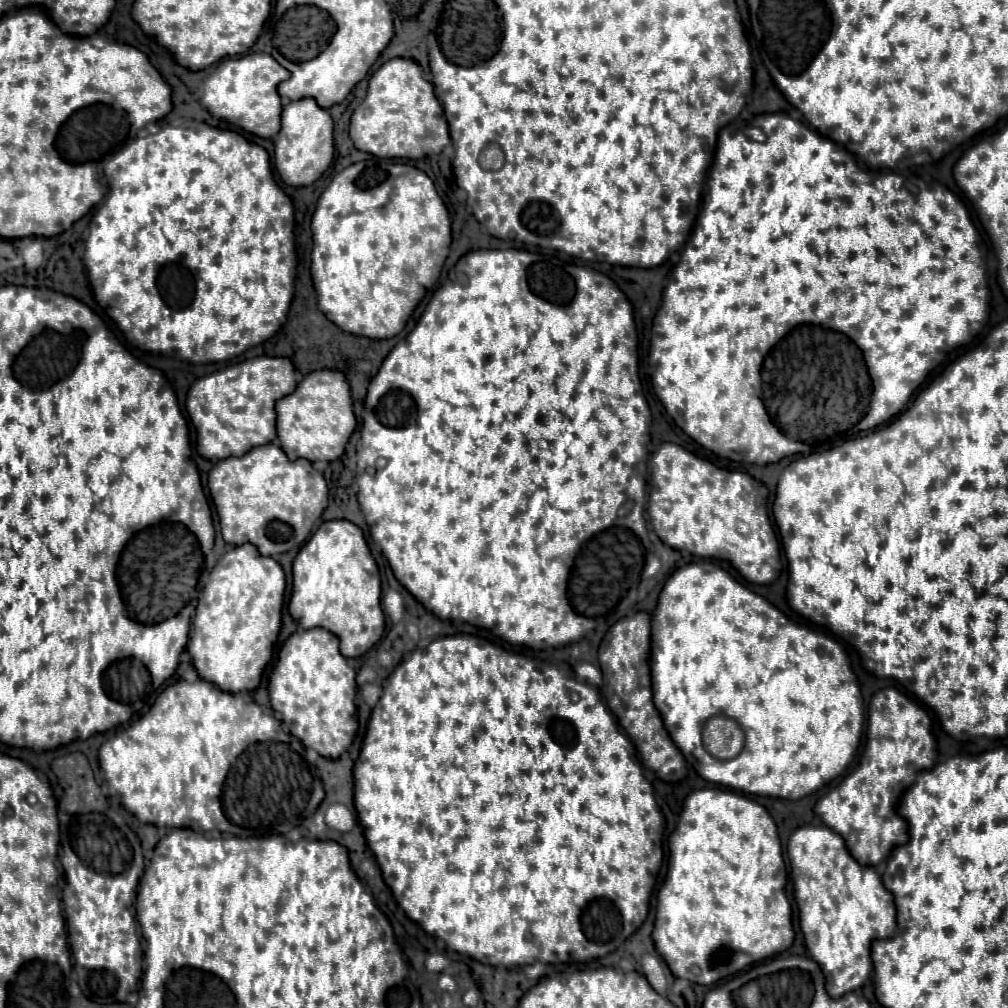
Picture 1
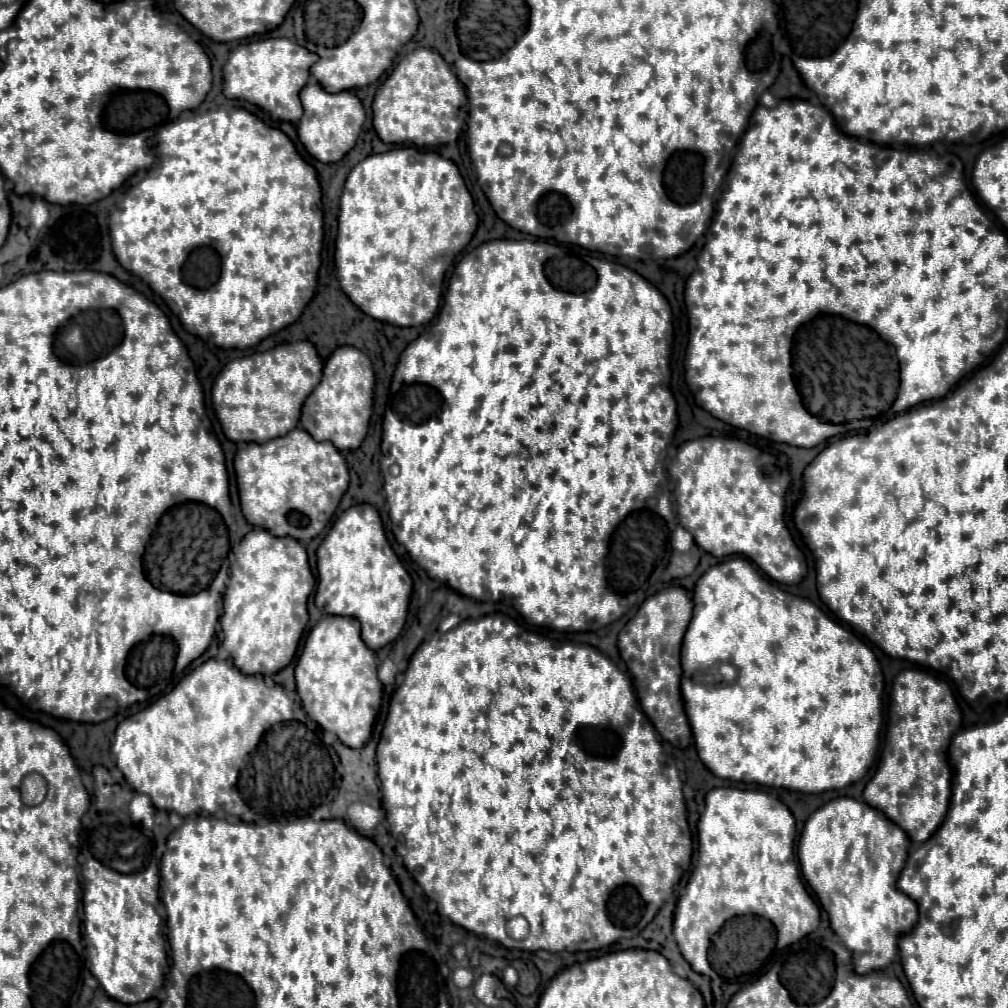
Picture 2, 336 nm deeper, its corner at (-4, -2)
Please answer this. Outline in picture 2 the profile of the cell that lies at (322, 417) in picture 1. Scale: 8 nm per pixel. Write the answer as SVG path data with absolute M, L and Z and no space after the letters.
M343 345L333 351L323 369L321 383L307 397L301 413L301 427L313 435L315 441L331 441L339 451L357 449L367 431L373 411L375 371L371 359L357 347Z

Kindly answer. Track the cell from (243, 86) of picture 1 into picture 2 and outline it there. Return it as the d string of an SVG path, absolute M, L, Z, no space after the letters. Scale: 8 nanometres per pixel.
M285 37L241 43L233 49L229 61L223 67L225 95L247 99L263 107L275 119L297 123L303 115L299 91L305 87L309 79L309 69L317 59L319 57L315 57L315 53L303 49L301 45Z

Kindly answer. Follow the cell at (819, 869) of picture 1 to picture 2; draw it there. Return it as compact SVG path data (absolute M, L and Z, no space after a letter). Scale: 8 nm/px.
M837 797L829 801L817 809L803 827L797 847L803 877L817 893L823 909L829 913L833 931L839 935L843 945L853 951L853 965L859 975L887 967L897 955L899 937L909 933L917 923L917 903L897 889L897 877L905 865L909 845L911 839L903 833L903 829L899 829L899 825L887 819L887 815L879 809L853 797Z

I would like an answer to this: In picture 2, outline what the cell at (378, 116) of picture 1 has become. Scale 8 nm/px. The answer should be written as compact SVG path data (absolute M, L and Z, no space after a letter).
M427 47L405 55L379 87L373 101L373 127L385 143L443 145L459 137L461 107L467 101L465 87L445 59Z

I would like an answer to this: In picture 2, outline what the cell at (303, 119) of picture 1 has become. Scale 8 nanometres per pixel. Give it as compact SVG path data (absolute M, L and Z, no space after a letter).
M311 81L301 91L301 103L305 113L299 121L297 133L309 155L321 163L335 163L343 159L357 143L357 137L365 123L365 109L361 99L353 91L329 93L317 81Z

